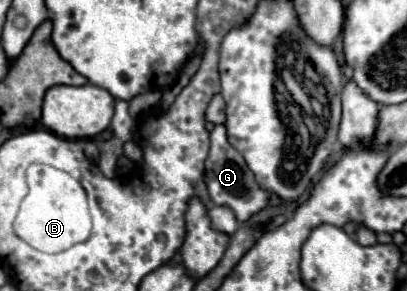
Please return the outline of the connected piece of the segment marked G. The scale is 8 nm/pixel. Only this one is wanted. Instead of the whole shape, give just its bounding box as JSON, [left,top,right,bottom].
[205,125,269,223]

